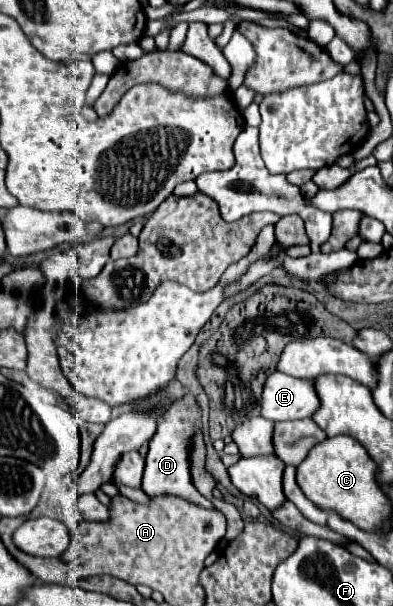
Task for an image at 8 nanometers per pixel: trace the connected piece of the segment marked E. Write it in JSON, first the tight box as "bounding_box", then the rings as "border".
{"bounding_box":[262,373,320,421],"border":[[[272,373],[266,379],[262,393],[262,417],[270,421],[306,419],[320,407],[318,393],[312,381],[290,377],[286,373]]]}

